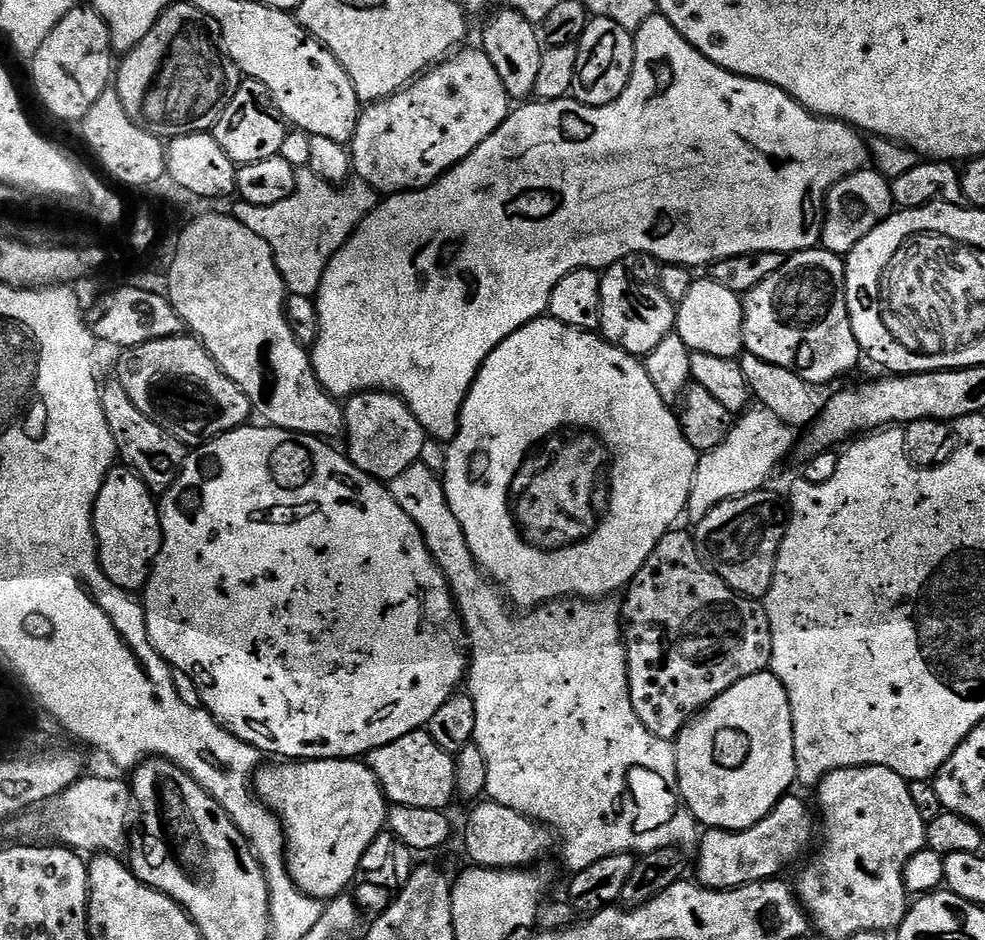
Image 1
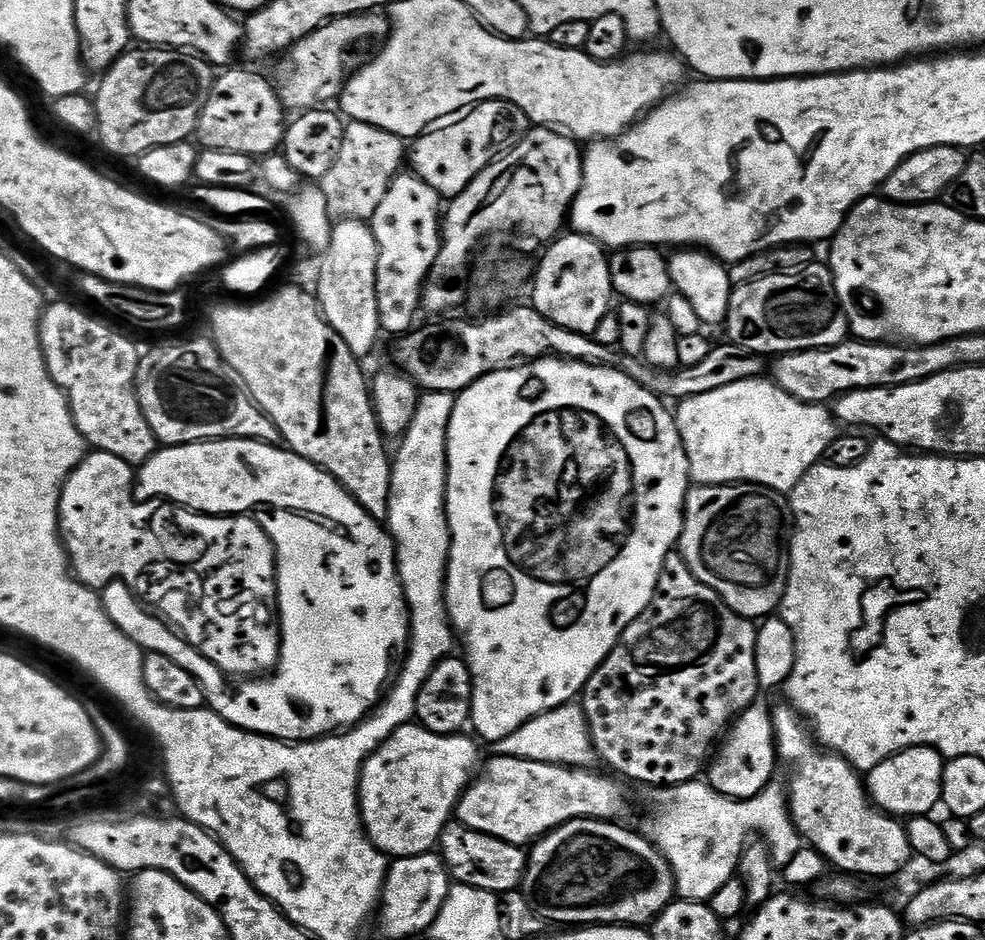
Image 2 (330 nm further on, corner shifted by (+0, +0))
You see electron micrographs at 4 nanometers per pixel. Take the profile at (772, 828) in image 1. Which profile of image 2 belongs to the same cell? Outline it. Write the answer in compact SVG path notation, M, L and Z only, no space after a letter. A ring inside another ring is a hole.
M907 748L890 758L886 758L874 770L866 773L866 787L869 797L881 812L887 812L893 818L911 818L914 816L932 816L935 808L941 807L942 774L946 760L933 748Z

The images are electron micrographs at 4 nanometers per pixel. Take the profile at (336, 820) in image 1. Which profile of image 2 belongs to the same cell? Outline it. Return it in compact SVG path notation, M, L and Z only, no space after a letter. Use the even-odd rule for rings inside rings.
M413 722L394 730L385 744L368 755L360 771L360 817L364 819L364 829L378 851L389 858L399 858L430 852L439 845L442 830L453 819L460 795L481 771L479 746L471 735L434 734L419 722Z

